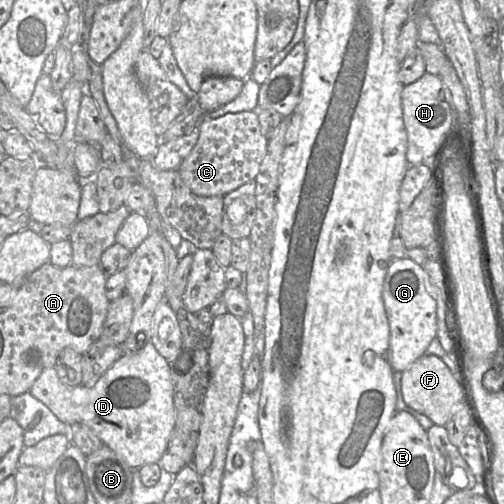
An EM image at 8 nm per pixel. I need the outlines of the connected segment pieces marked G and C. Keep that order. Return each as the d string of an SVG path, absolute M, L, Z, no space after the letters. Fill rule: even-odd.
M409 258L392 259L383 283L382 300L390 329L389 361L394 372L403 372L411 364L422 357L436 337L437 333L437 302L430 295L431 283L423 267Z
M257 111L201 119L198 130L197 143L177 169L183 182L194 194L224 196L255 179L269 142L261 133Z

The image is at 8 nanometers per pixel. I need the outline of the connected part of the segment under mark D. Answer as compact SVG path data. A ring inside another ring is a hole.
M151 342L146 343L136 354L122 354L92 387L67 386L60 381L54 368L46 368L29 392L63 423L69 425L80 423L88 426L104 445L113 450L132 469L139 469L146 464L158 464L175 429L173 384L169 361L158 353Z

